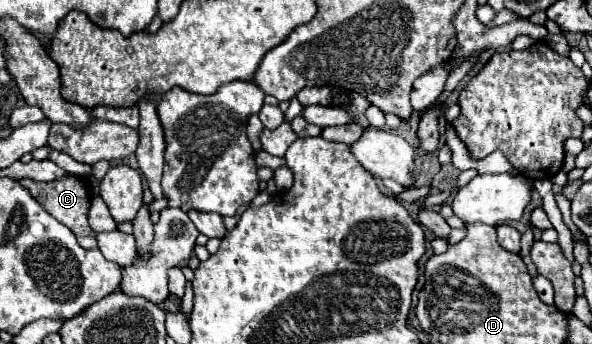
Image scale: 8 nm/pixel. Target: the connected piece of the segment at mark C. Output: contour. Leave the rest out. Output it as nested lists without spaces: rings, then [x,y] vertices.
[[[65,175],[65,177],[49,181],[49,183],[39,183],[39,181],[31,181],[31,179],[23,179],[21,185],[25,189],[29,189],[29,193],[45,207],[45,211],[49,215],[53,215],[57,221],[61,221],[63,225],[67,225],[75,233],[75,237],[77,237],[81,247],[85,247],[85,249],[95,249],[97,247],[95,233],[93,233],[93,229],[87,223],[87,211],[89,211],[89,205],[91,205],[89,189],[87,189],[87,185],[77,175]]]

